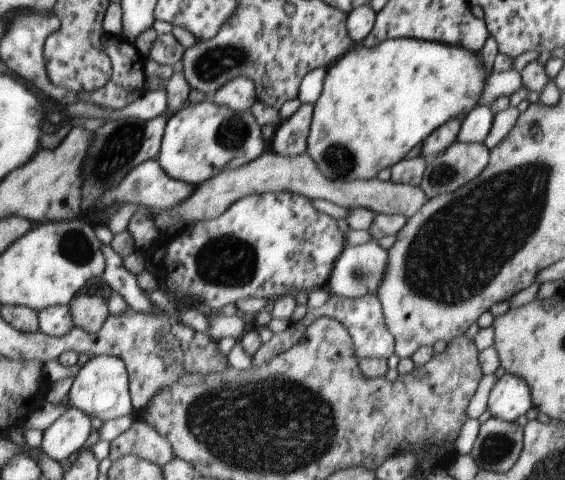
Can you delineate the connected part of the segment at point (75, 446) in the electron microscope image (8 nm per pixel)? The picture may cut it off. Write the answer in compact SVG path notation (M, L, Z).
M69 407L68 410L44 431L42 451L59 464L77 453L93 434L93 424L83 410Z

